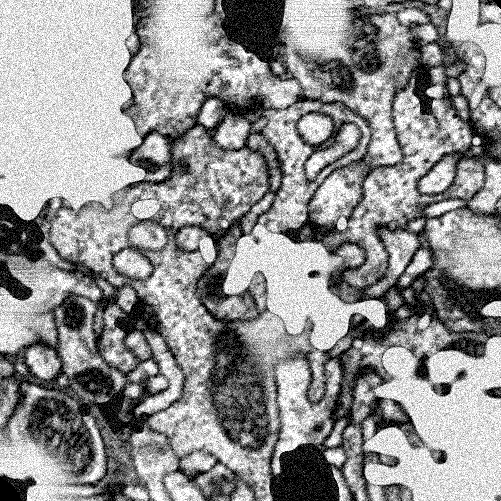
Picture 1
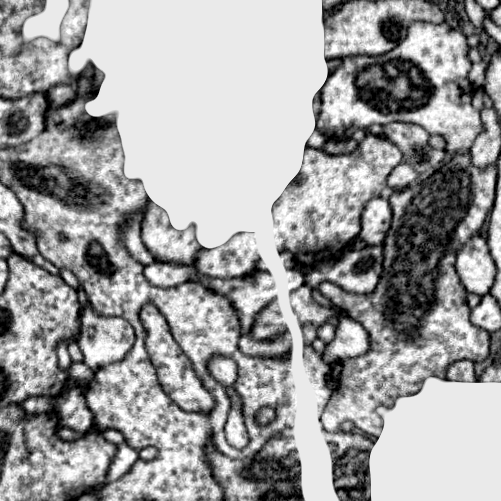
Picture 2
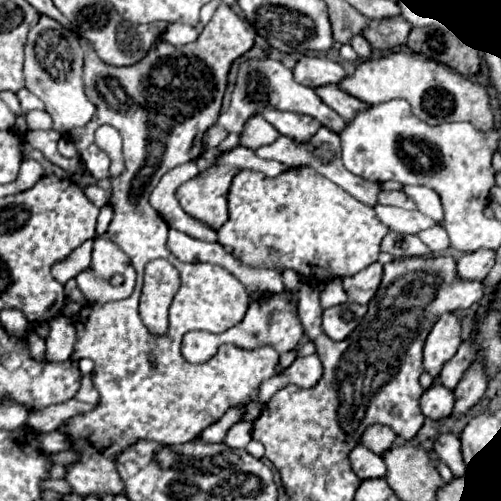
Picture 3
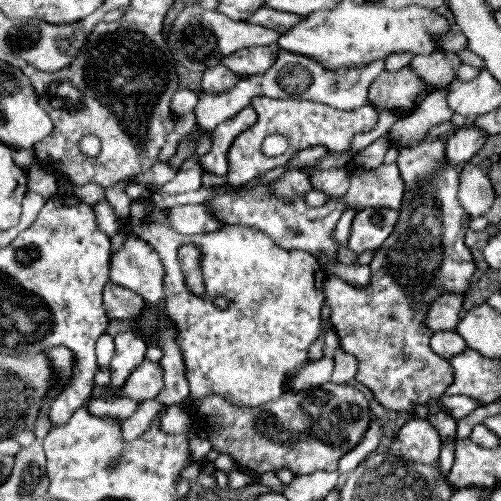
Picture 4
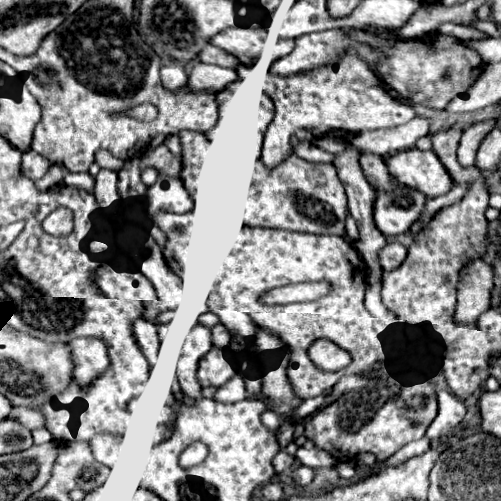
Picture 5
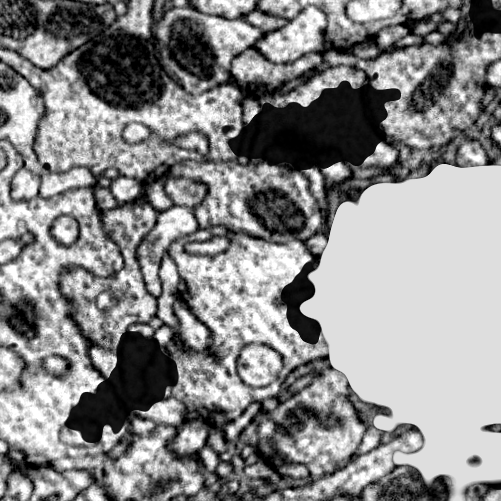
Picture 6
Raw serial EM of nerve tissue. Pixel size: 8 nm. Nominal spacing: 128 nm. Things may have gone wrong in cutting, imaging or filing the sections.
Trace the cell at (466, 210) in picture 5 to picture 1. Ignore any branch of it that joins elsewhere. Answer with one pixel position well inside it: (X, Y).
(227, 54)

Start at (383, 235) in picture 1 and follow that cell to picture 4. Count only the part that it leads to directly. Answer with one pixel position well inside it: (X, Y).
(136, 266)

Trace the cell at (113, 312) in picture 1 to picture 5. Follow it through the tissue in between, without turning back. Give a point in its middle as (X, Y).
(253, 46)

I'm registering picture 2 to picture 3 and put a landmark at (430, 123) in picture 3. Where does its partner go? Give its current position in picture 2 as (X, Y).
(386, 52)

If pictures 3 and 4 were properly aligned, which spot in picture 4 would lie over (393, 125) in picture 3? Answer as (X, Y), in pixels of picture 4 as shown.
(348, 23)

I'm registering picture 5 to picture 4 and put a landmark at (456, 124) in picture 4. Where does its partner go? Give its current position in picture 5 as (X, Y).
(487, 104)

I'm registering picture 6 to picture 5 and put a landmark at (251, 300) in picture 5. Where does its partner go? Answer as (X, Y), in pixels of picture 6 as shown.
(226, 310)

